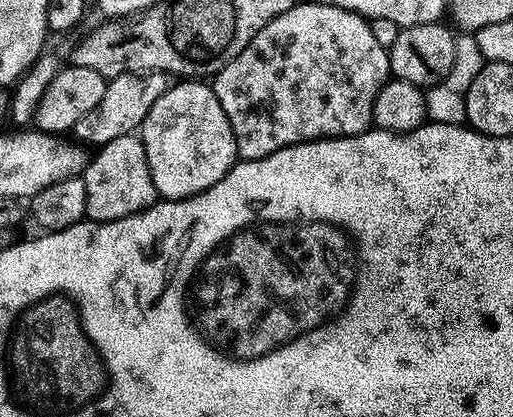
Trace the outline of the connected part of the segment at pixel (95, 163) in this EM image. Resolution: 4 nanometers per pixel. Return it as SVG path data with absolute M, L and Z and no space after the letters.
M137 134L116 137L111 143L97 148L98 156L87 162L81 174L86 190L86 219L95 224L111 223L147 209L159 198L152 173L148 169L148 157Z

